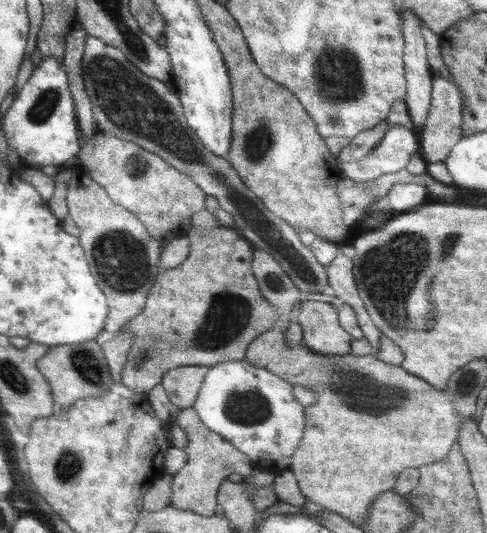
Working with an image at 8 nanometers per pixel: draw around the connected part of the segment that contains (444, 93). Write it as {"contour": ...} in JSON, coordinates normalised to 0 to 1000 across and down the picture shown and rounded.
{"contour":[[[889,141],[885,199],[862,250],[864,287],[881,304],[906,306],[918,296],[930,272],[953,257],[947,251],[951,231],[945,173],[928,154],[912,148],[912,143]]]}

